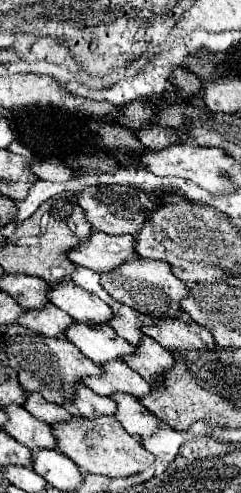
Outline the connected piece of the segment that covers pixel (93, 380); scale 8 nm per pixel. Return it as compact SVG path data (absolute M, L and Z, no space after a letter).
M109 361L101 365L103 375L101 377L83 377L81 383L89 389L93 389L99 395L111 395L113 391L131 393L133 397L143 397L151 391L149 383L135 373L125 361Z

